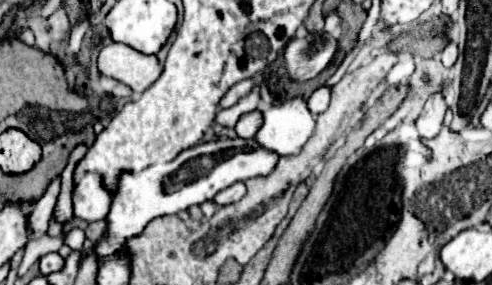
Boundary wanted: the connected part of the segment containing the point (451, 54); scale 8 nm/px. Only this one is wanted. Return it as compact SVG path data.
M450 40L446 44L446 48L442 50L442 62L444 62L444 66L452 66L456 62L456 58L458 58L458 44L454 40Z

